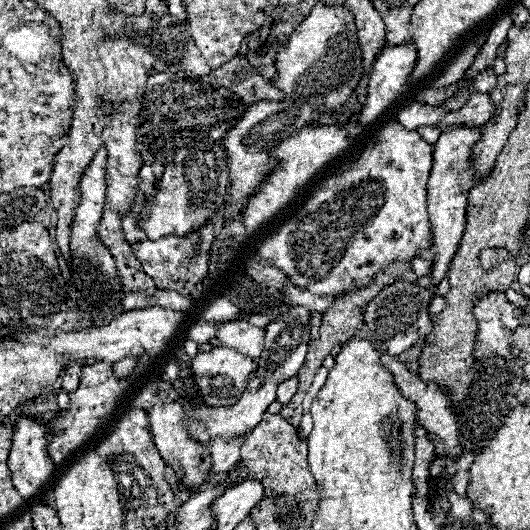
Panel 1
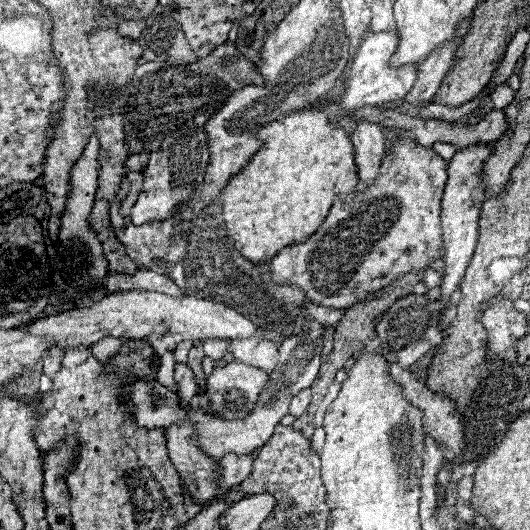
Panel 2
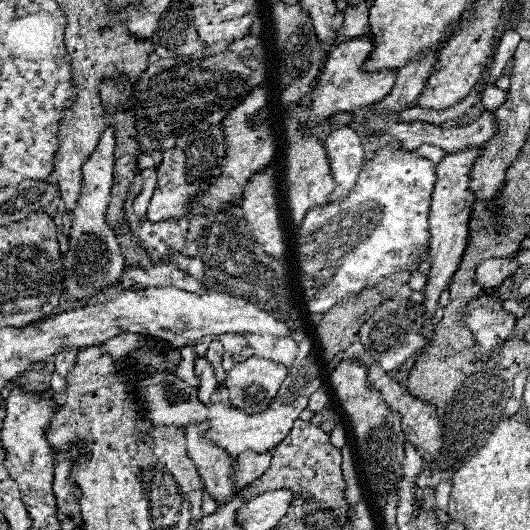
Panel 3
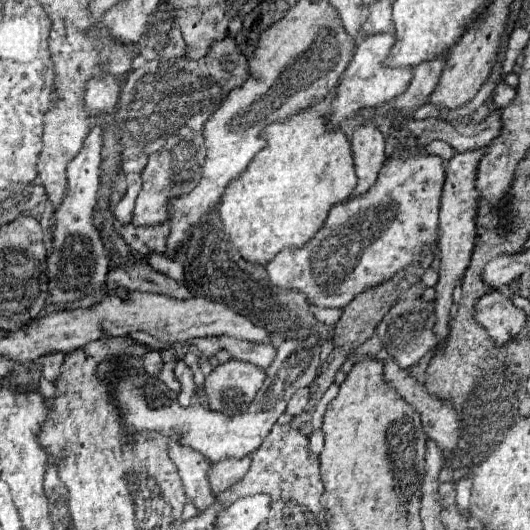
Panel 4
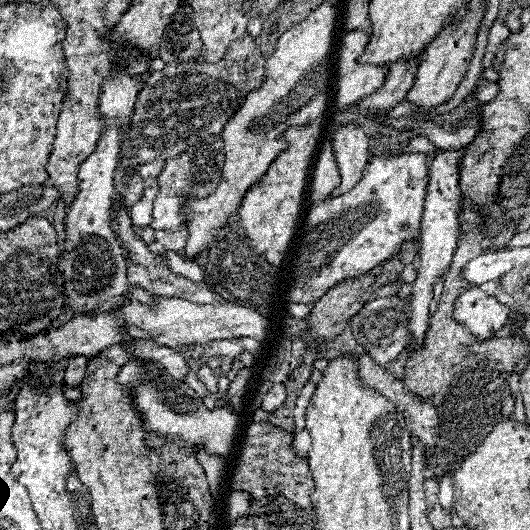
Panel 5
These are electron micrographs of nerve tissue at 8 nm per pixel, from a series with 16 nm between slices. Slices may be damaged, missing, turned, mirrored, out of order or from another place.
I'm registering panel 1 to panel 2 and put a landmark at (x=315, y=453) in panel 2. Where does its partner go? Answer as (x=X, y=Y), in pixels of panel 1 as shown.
(x=302, y=440)

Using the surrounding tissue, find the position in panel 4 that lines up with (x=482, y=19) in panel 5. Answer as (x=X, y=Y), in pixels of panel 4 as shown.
(x=504, y=22)

